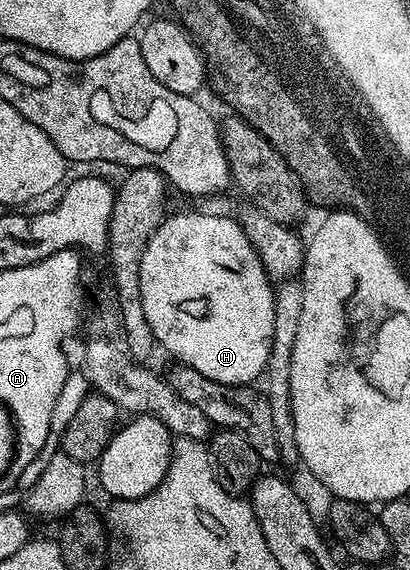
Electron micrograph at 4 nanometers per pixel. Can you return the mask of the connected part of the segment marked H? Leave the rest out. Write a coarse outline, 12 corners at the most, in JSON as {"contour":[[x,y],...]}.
{"contour":[[166,215],[154,341],[216,384],[267,362],[275,288],[238,221]]}

